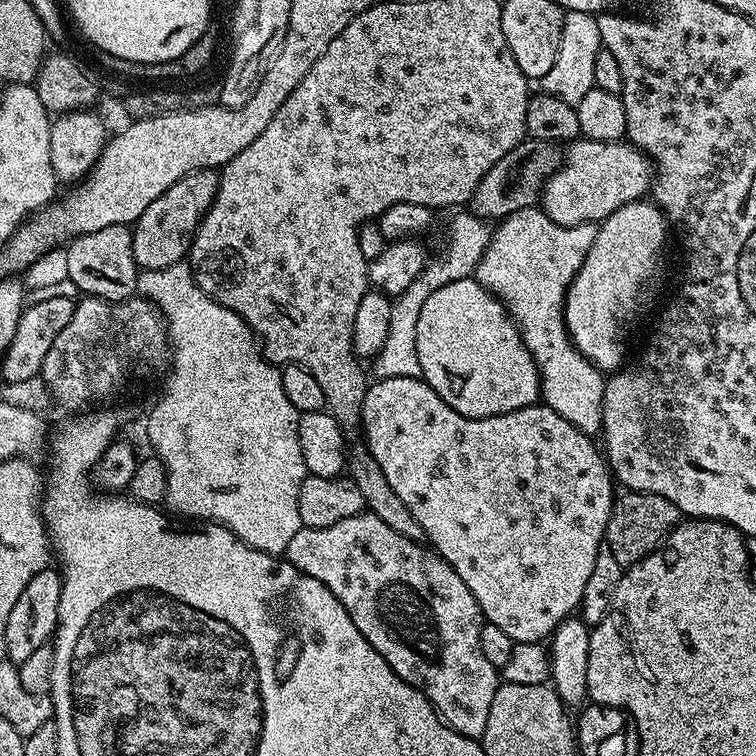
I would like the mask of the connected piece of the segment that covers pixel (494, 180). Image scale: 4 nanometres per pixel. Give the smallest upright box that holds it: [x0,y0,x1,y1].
[471,139,561,222]

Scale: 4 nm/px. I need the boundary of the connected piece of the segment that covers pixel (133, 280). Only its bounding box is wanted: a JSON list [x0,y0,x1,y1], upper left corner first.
[66,224,141,300]

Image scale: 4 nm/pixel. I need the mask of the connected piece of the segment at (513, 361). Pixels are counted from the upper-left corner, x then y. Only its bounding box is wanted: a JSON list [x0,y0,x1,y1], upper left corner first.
[418,278,542,420]

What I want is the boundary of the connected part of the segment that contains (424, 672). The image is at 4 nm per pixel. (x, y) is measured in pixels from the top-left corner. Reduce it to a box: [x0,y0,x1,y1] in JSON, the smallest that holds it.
[286,510,498,740]

